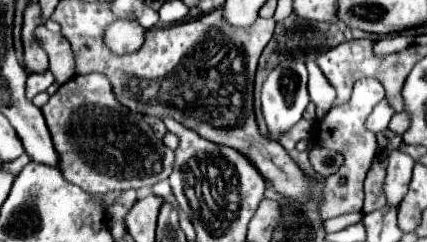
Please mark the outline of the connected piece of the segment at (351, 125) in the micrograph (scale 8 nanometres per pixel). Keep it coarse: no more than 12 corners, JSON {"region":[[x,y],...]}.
{"region":[[378,80],[318,122],[318,142],[342,152],[324,182],[322,218],[362,212],[362,182],[378,152],[364,122],[382,98]]}

